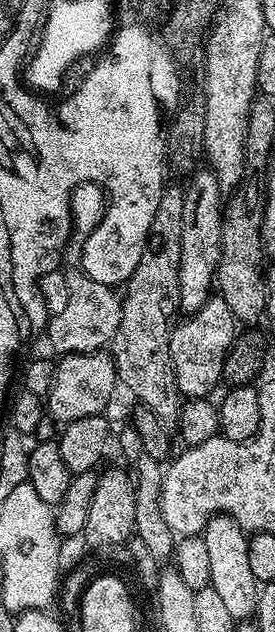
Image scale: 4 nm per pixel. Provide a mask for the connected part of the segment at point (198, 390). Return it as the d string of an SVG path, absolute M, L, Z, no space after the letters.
M211 296L198 311L185 315L175 325L170 332L170 355L178 392L183 399L206 398L217 386L220 386L224 356L235 337L234 317L221 296Z

